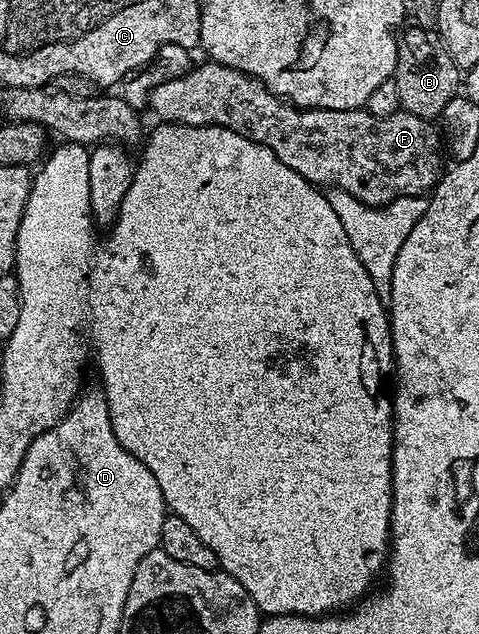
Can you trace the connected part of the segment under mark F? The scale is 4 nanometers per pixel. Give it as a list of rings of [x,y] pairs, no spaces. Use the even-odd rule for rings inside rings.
[[[205,60],[202,66],[201,63],[194,65],[192,70],[179,76],[179,80],[167,80],[167,84],[159,84],[159,88],[155,88],[149,97],[149,106],[165,124],[218,126],[239,132],[239,136],[247,136],[247,140],[255,140],[255,144],[271,148],[271,152],[275,152],[275,156],[279,156],[279,160],[283,160],[287,168],[295,168],[299,176],[303,176],[314,186],[351,192],[355,200],[368,206],[386,206],[396,198],[428,195],[443,173],[443,138],[437,135],[434,123],[428,118],[420,118],[403,109],[386,118],[371,116],[364,108],[302,110],[300,106],[278,98],[258,78],[212,60]]]

